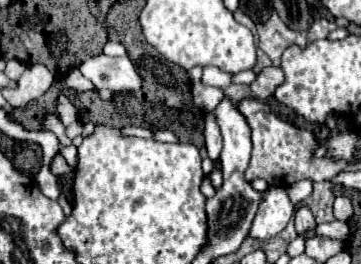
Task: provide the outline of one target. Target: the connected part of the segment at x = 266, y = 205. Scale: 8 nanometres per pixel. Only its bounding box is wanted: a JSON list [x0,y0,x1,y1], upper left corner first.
[248,187,294,241]

